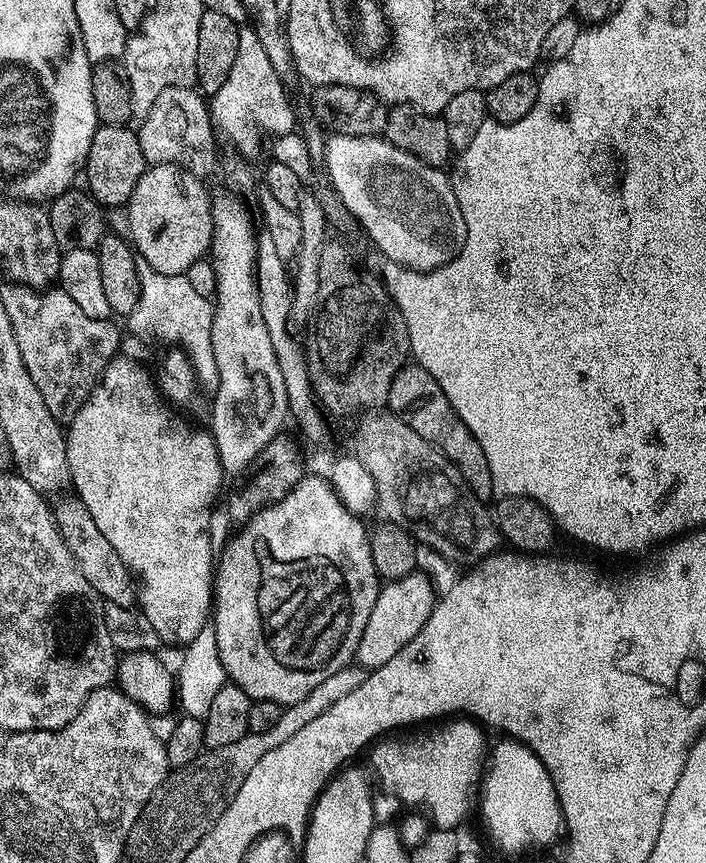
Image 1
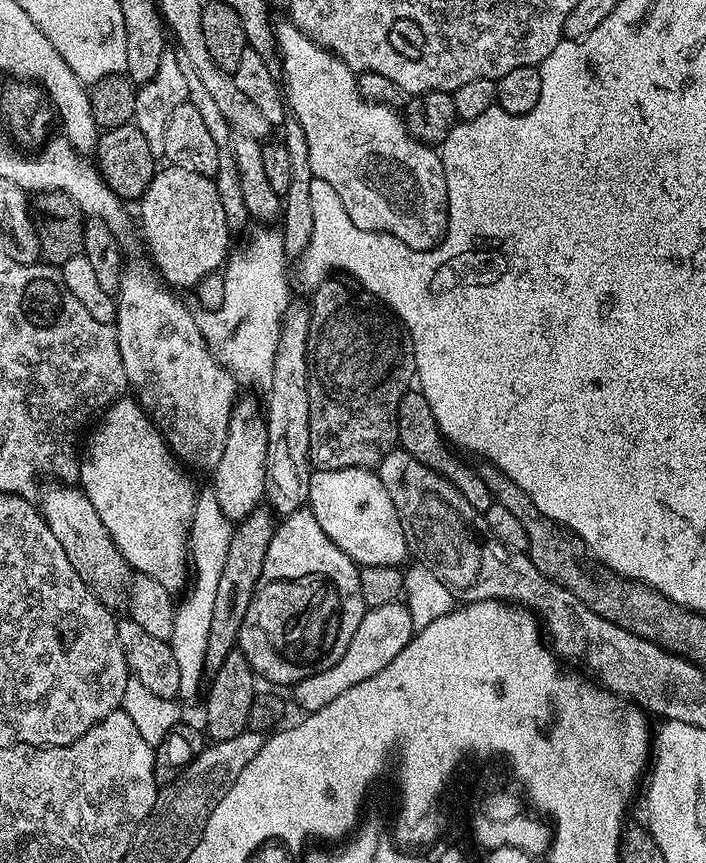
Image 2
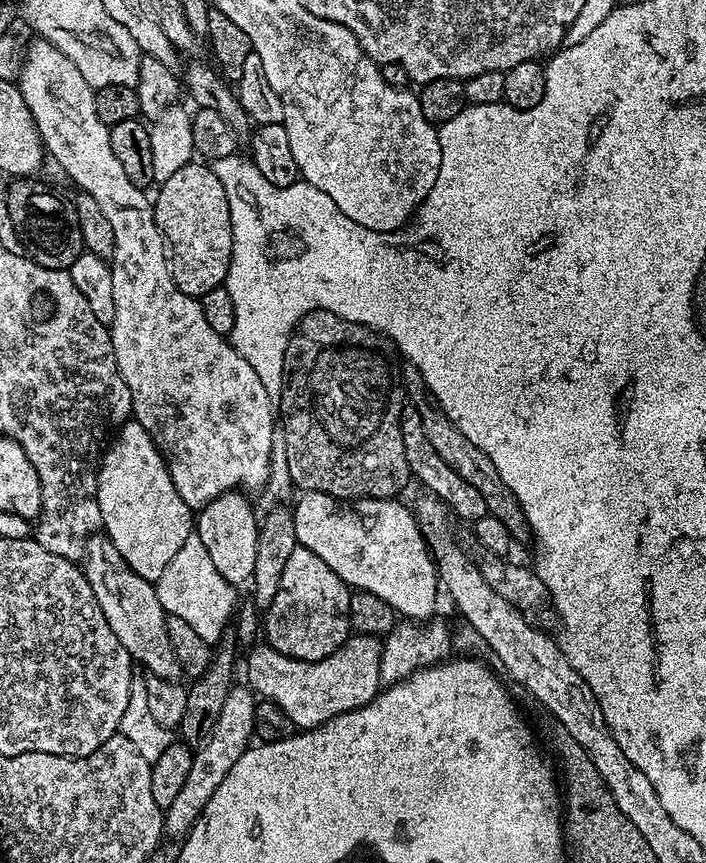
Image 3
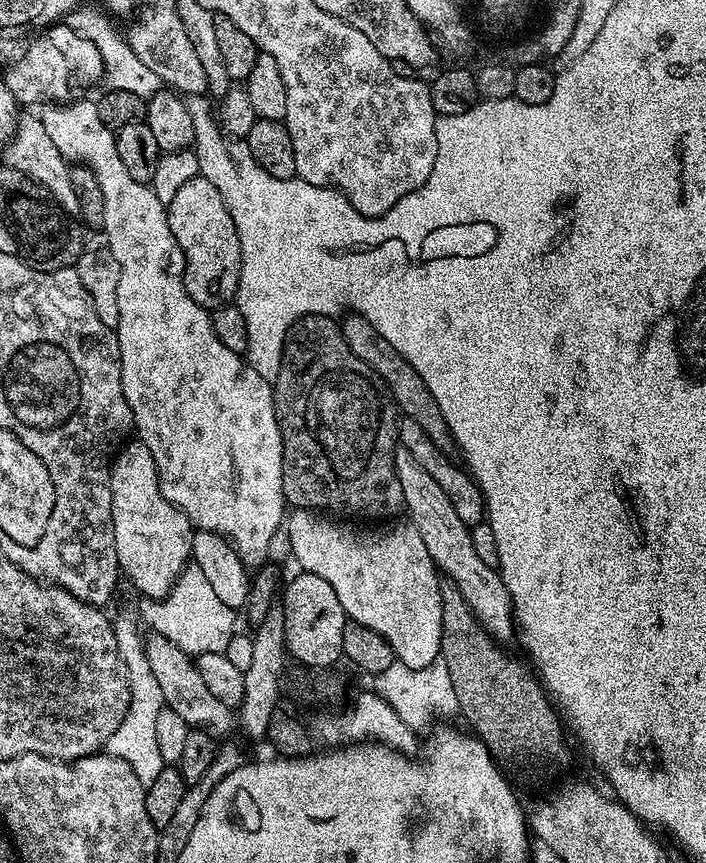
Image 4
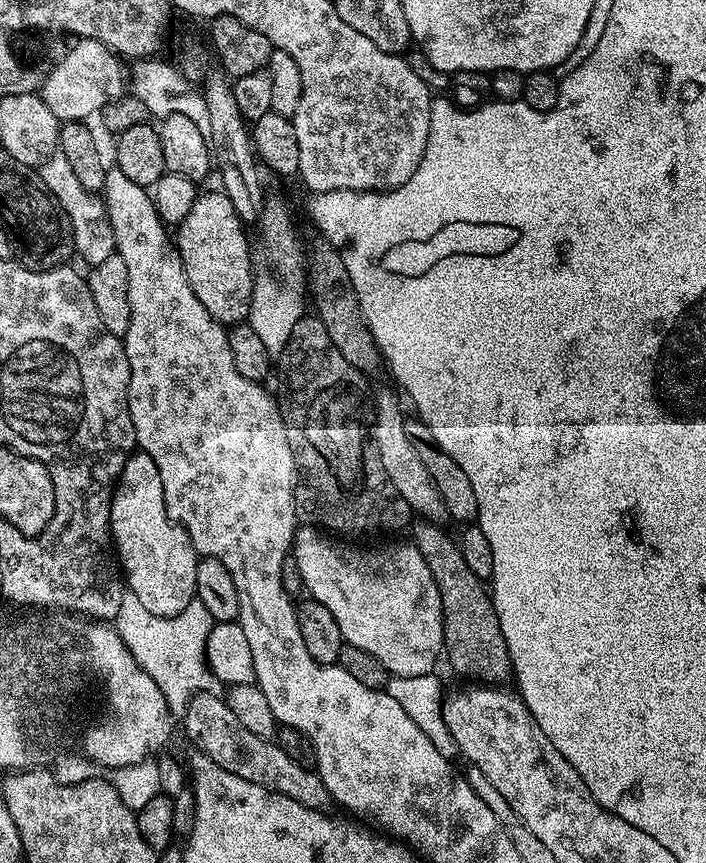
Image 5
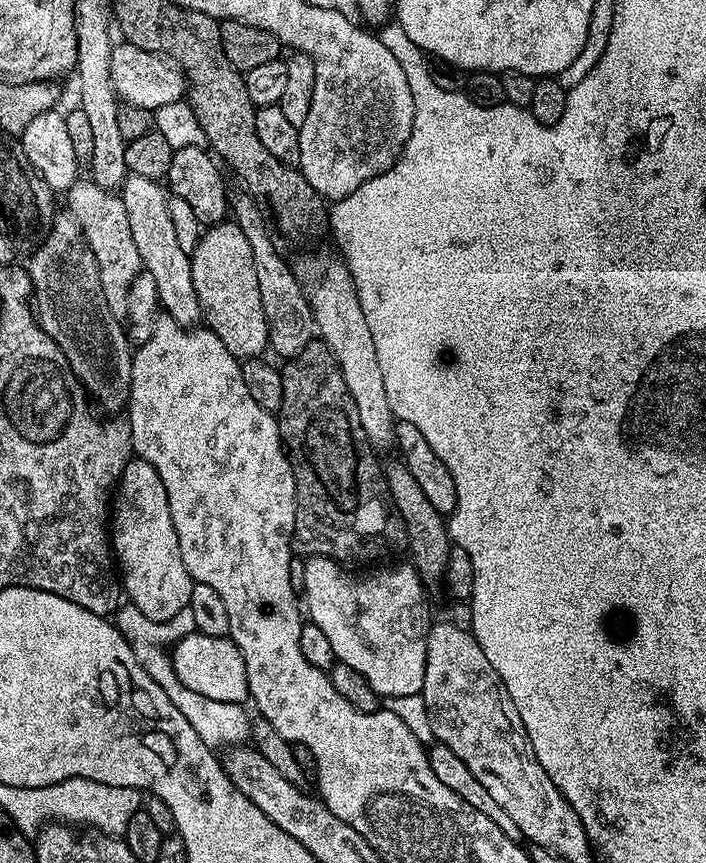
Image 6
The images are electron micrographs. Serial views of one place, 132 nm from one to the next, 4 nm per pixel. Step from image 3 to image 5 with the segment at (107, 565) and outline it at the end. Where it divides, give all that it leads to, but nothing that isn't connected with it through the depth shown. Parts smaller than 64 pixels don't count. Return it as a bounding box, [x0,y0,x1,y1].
[182,690,333,810]

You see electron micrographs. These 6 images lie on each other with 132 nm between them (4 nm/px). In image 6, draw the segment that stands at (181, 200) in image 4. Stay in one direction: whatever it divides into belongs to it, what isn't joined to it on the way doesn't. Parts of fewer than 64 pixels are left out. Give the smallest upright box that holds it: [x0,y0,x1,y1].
[191,222,268,362]

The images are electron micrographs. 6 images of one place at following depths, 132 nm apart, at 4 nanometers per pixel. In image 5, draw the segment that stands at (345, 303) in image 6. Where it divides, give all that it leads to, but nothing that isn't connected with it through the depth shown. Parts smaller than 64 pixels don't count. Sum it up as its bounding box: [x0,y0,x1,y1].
[370,392,449,521]

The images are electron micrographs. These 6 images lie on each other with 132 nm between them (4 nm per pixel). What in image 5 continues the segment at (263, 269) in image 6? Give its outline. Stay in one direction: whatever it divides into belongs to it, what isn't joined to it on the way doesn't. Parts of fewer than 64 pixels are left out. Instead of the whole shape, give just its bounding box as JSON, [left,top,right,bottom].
[202,74,266,226]

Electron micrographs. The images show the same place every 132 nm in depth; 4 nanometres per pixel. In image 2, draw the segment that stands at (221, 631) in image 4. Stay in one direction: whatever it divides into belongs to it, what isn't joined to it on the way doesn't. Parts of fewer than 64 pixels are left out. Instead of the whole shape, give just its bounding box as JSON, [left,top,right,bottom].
[170,486,233,700]

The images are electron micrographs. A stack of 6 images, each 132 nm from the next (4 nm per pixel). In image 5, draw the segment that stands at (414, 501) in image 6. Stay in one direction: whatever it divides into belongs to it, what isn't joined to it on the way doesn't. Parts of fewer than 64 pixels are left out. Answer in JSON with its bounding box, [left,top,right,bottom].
[411,522,512,686]

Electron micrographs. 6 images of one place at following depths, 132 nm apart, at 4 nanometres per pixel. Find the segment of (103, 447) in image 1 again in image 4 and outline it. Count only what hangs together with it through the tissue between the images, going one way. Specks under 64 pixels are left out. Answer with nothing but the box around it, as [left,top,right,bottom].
[112,442,194,600]

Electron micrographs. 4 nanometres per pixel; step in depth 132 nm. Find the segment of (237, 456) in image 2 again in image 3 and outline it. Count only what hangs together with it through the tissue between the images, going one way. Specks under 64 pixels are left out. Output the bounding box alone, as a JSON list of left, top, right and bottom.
[194,490,259,586]

